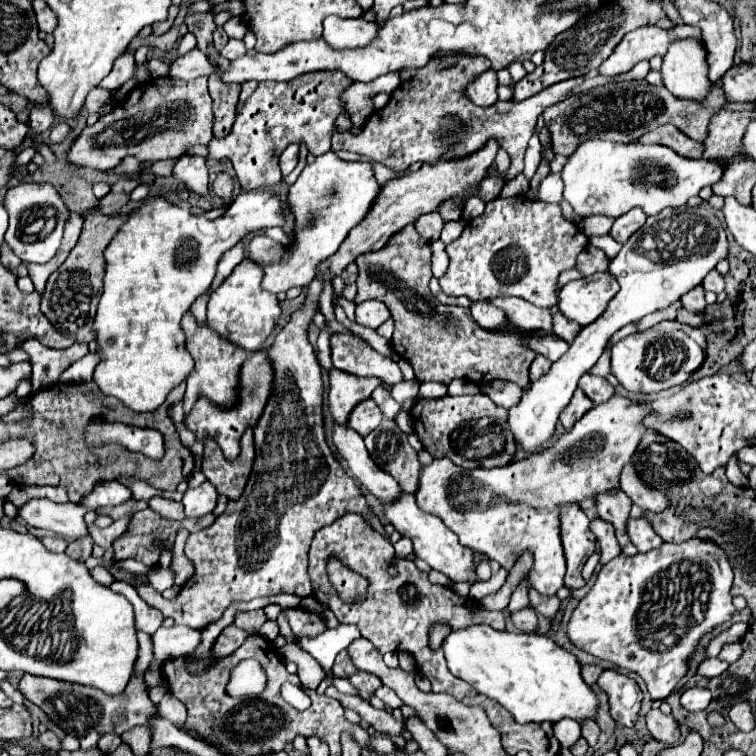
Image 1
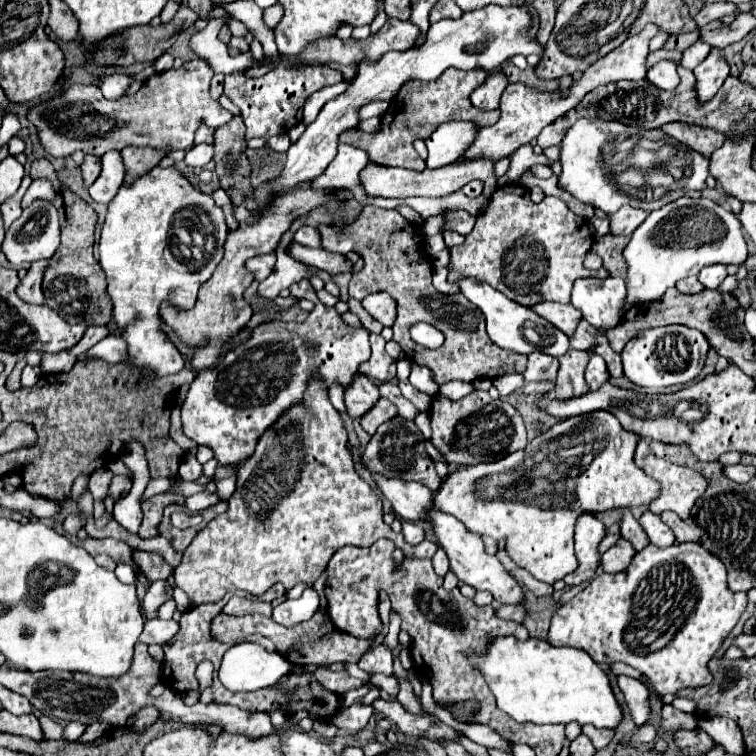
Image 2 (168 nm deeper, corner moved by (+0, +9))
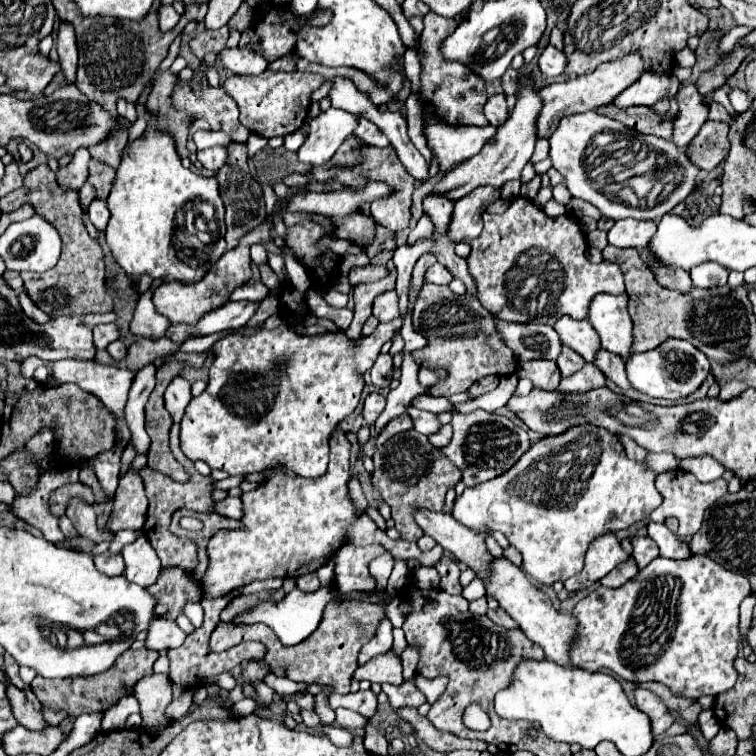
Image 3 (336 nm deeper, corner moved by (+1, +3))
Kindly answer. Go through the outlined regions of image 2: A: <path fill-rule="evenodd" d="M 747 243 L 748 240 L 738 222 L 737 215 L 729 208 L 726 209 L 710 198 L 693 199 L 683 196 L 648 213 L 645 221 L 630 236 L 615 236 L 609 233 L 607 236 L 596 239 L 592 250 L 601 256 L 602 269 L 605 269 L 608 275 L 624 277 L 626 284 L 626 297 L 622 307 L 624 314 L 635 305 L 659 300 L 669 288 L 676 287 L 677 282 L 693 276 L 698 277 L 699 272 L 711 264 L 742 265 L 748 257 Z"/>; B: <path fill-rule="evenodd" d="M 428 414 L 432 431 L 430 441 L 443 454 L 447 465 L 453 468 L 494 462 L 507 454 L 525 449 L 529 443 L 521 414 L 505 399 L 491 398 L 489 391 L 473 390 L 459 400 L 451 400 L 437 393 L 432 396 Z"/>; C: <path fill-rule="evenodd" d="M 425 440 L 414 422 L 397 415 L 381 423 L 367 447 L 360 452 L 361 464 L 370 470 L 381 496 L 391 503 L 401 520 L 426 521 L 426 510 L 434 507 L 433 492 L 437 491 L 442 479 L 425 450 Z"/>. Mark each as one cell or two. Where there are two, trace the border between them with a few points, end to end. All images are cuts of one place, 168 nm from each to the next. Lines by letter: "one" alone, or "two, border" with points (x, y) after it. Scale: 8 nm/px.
A: two, border (630, 236), (621, 250), (621, 256), (626, 266), (624, 277)
B: one
C: two, border (370, 471), (373, 470), (393, 478), (420, 482), (432, 492)

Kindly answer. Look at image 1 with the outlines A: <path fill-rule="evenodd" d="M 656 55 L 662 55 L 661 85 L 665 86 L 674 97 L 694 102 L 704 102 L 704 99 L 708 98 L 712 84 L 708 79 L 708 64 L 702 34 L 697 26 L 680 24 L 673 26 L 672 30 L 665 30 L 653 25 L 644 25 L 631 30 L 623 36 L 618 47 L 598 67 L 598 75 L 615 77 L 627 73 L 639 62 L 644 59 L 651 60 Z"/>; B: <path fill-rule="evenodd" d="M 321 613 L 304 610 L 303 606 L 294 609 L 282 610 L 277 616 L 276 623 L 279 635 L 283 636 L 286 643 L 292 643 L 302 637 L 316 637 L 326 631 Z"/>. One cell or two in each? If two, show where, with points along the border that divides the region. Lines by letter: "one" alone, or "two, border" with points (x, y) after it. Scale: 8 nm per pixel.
A: two, border (701, 40), (696, 37), (674, 40), (667, 47), (663, 55)
B: two, border (285, 610), (283, 612), (288, 625), (297, 638)

